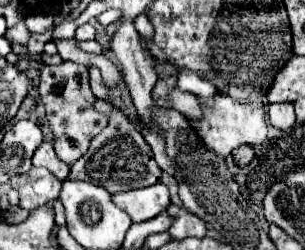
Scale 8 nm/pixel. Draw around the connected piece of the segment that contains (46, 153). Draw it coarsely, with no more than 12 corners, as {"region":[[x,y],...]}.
{"region":[[48,141],[36,149],[34,167],[46,167],[60,181],[68,177],[70,165],[56,157]]}

